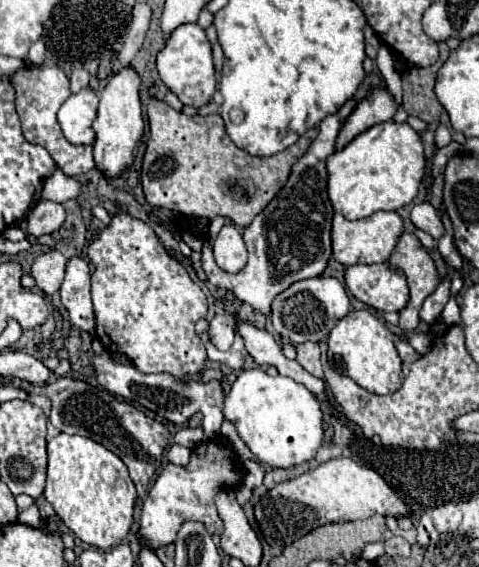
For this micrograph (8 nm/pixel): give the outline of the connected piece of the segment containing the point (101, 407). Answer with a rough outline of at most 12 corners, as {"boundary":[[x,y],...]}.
{"boundary":[[26,384],[60,432],[100,442],[148,494],[170,432],[104,388]]}

